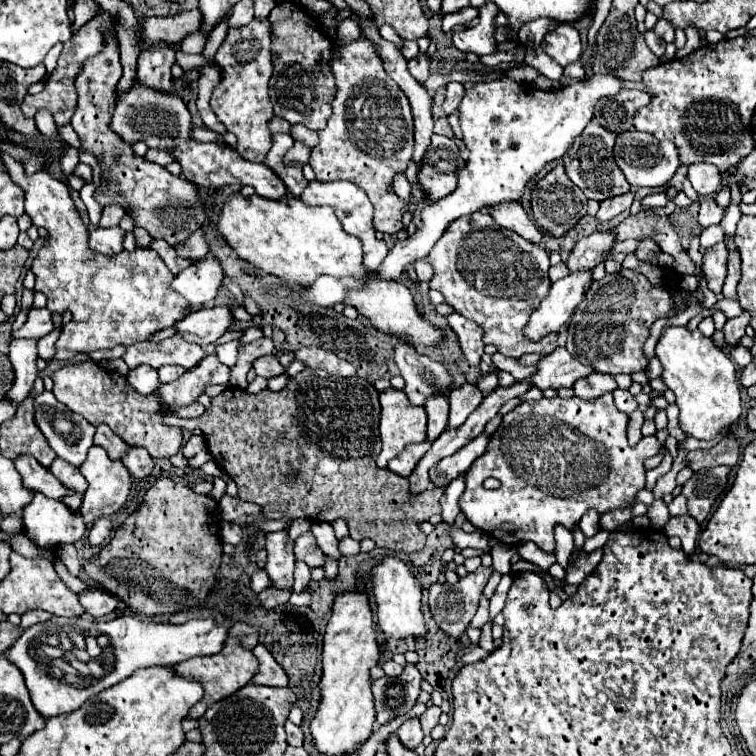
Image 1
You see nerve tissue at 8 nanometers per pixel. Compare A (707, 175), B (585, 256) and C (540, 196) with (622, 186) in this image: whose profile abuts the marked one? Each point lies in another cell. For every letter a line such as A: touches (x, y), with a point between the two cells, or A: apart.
A: apart
B: apart
C: touches (573, 181)

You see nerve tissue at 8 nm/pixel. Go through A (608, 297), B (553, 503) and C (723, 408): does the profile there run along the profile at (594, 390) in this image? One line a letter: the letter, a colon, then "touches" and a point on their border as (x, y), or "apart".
A: touches (604, 373)
B: touches (593, 398)
C: apart

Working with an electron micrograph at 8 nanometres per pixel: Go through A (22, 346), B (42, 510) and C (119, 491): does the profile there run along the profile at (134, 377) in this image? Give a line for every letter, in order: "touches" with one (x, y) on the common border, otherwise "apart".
A: apart
B: apart
C: apart

